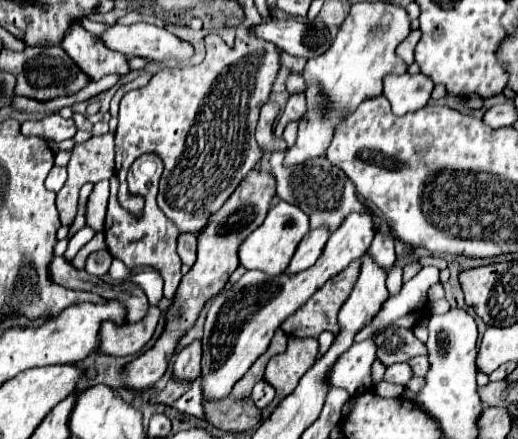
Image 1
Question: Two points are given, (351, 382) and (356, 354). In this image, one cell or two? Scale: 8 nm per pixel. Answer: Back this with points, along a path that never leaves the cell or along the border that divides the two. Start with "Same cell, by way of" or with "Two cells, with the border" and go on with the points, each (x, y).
Same cell, by way of (345, 371)

